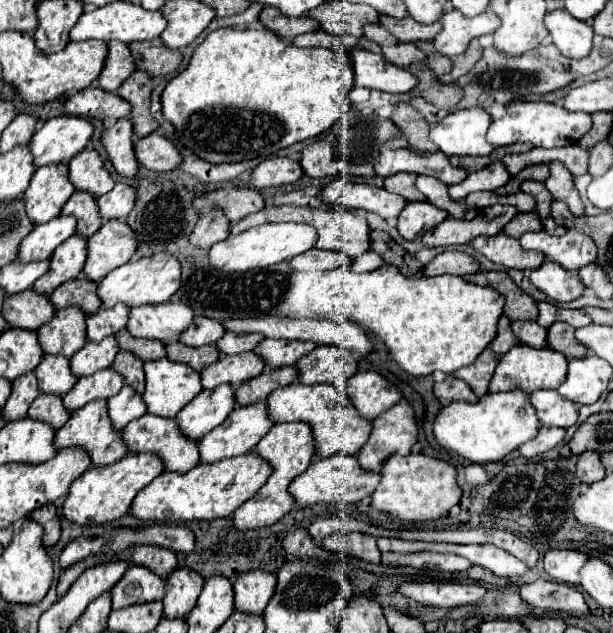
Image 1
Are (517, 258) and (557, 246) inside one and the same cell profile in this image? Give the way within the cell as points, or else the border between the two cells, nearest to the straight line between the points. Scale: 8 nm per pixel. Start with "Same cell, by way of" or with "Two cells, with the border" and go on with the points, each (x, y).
Two cells, with the border (519, 240), (521, 247), (523, 249), (529, 251), (540, 251), (544, 255), (545, 259)

